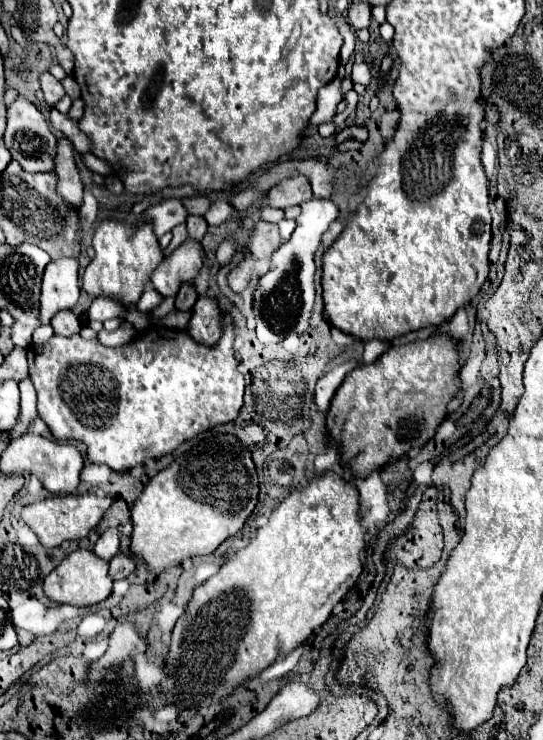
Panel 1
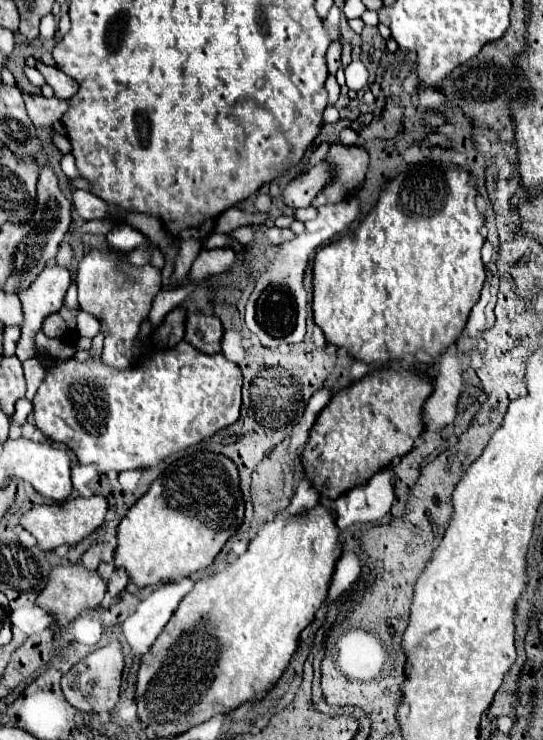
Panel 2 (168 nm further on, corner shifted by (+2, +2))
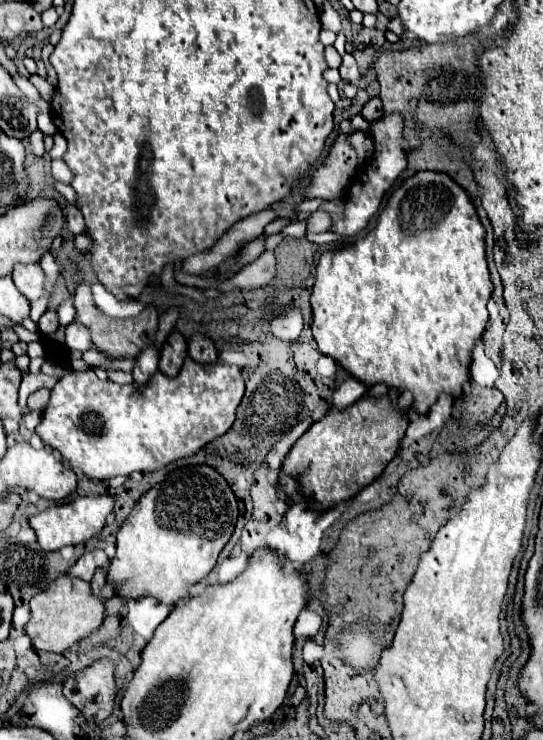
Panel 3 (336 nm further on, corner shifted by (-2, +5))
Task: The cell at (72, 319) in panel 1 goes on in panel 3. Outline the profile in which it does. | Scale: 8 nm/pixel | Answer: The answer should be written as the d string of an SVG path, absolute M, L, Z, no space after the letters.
M46 310L44 314L42 314L42 318L38 320L38 328L40 328L40 332L44 334L44 336L52 336L56 330L58 330L58 314L54 312L54 310Z

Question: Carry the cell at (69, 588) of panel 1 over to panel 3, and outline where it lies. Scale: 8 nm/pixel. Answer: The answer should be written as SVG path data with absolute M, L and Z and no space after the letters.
M62 574L44 592L36 594L30 608L32 618L26 624L26 634L32 638L34 648L50 652L68 650L72 644L94 632L104 620L104 598L92 594L90 582L70 574Z

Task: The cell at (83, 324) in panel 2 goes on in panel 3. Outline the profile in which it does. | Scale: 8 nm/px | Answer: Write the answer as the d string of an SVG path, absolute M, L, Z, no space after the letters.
M72 322L70 326L66 326L66 346L70 350L80 350L80 352L90 350L94 346L90 338L90 330L80 322Z

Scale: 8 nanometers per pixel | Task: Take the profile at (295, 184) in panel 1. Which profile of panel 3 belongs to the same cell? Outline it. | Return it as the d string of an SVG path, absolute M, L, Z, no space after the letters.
M338 138L322 166L314 172L310 186L306 188L306 198L336 200L342 198L358 167L357 153L352 150L348 138Z

